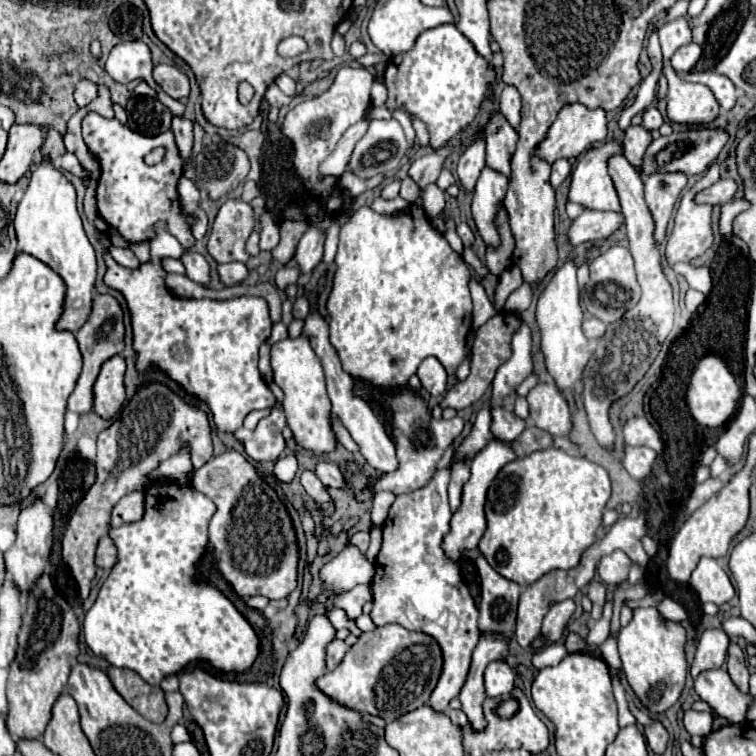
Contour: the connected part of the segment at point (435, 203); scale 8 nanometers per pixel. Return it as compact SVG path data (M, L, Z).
M436 183L426 185L422 193L422 203L424 203L424 211L428 213L428 217L440 215L444 209L444 191Z

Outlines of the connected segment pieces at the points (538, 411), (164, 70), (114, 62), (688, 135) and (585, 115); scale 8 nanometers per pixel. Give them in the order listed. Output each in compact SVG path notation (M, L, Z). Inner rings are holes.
M538 383L528 393L528 405L530 405L530 421L538 429L548 431L550 435L570 435L572 431L572 415L568 401L560 393L556 385Z
M156 65L154 67L156 83L174 99L186 99L190 95L190 81L188 77L170 65Z
M122 41L118 43L106 61L108 75L118 83L130 83L142 79L152 81L152 55L144 41Z
M700 127L700 129L686 129L680 133L672 133L668 137L658 137L652 141L644 155L644 165L642 165L642 175L650 173L672 173L672 171L682 171L688 175L700 175L704 173L720 155L722 147L728 143L730 133L726 129L710 129L710 127Z
M568 103L560 109L556 121L552 123L546 139L538 145L536 153L542 159L546 159L548 163L554 163L560 157L574 159L580 153L584 153L590 145L594 145L598 141L604 141L604 139L606 139L606 111L600 109L600 107L598 109L588 109L580 103Z

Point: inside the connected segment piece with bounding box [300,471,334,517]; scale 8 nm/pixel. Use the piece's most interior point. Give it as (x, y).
(310, 482)

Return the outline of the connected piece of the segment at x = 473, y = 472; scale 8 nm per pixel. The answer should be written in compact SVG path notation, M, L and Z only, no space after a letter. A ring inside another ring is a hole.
M494 439L488 443L488 447L484 447L474 461L470 463L470 479L464 485L464 493L462 493L462 505L460 509L454 513L452 521L450 521L450 533L444 537L444 551L448 557L458 559L462 555L464 549L474 549L480 541L480 537L486 531L486 517L484 517L484 503L486 503L486 491L490 487L490 483L494 481L496 473L508 463L516 459L516 453L512 453L510 443L502 441L502 439Z

